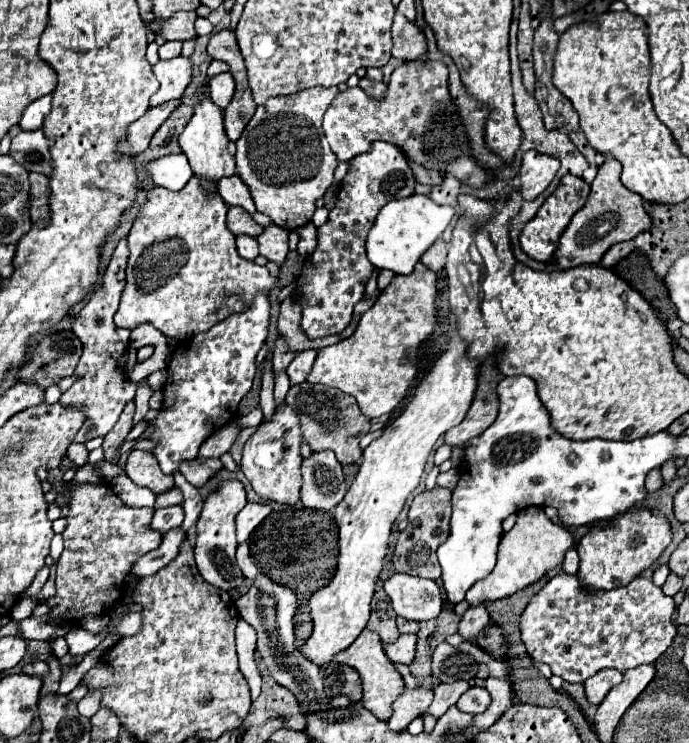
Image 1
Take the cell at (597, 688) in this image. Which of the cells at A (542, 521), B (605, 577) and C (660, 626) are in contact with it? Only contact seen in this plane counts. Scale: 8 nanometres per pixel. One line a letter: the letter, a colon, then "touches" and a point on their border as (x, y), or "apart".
A: apart
B: apart
C: touches (604, 669)

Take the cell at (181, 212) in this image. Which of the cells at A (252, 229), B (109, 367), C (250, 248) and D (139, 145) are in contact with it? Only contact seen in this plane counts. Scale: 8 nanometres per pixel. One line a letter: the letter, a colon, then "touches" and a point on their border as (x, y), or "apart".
A: touches (226, 223)
B: touches (123, 289)
C: touches (238, 253)
D: apart

